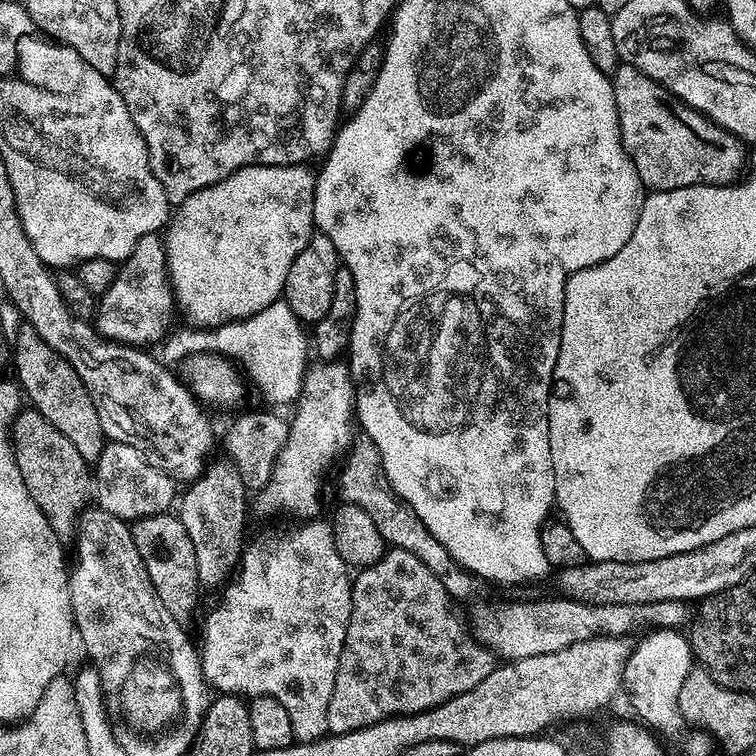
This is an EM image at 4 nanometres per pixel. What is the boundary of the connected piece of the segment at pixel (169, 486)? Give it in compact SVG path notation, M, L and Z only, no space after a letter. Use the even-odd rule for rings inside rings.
M113 440L105 443L94 465L94 500L99 508L118 519L131 522L168 512L177 503L178 484L158 466L154 466L134 446Z

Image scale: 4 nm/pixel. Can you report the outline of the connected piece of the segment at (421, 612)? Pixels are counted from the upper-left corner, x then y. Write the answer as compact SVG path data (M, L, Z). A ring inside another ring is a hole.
M389 547L378 562L369 568L361 568L355 573L352 582L352 609L350 610L350 622L346 630L346 638L342 646L342 654L338 662L338 674L334 678L334 694L330 694L330 706L326 710L326 722L328 723L328 732L335 734L337 732L353 732L359 728L365 728L371 724L377 724L380 720L386 720L390 716L409 716L422 710L430 710L482 682L486 674L490 674L498 663L497 657L471 631L464 629L464 624L458 617L452 613L454 601L452 595L446 590L446 586L414 554L410 554L401 548Z

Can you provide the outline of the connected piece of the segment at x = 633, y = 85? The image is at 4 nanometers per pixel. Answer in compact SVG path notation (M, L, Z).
M621 63L620 67L611 73L610 79L618 110L620 141L626 154L634 162L634 170L638 170L638 178L644 183L645 189L665 192L695 184L731 184L741 175L746 164L744 141L732 136L724 128L719 128L701 112L696 112L677 100L657 80L650 79L646 74L642 74L642 70L634 66Z

